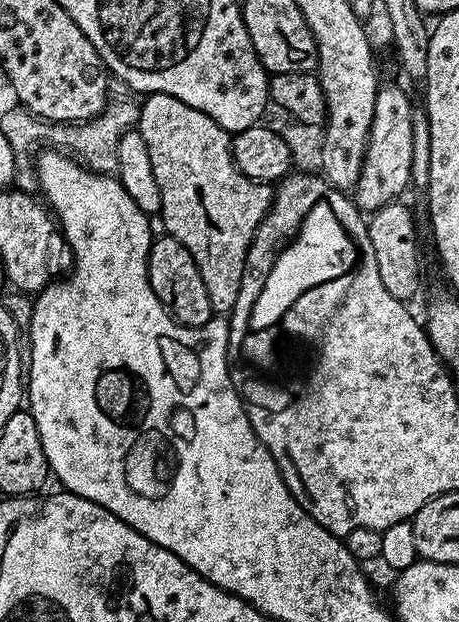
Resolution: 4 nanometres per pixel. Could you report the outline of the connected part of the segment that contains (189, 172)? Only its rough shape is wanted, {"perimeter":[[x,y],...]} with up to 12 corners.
{"perimeter":[[165,93],[137,126],[162,230],[230,316],[273,187],[232,136]]}

